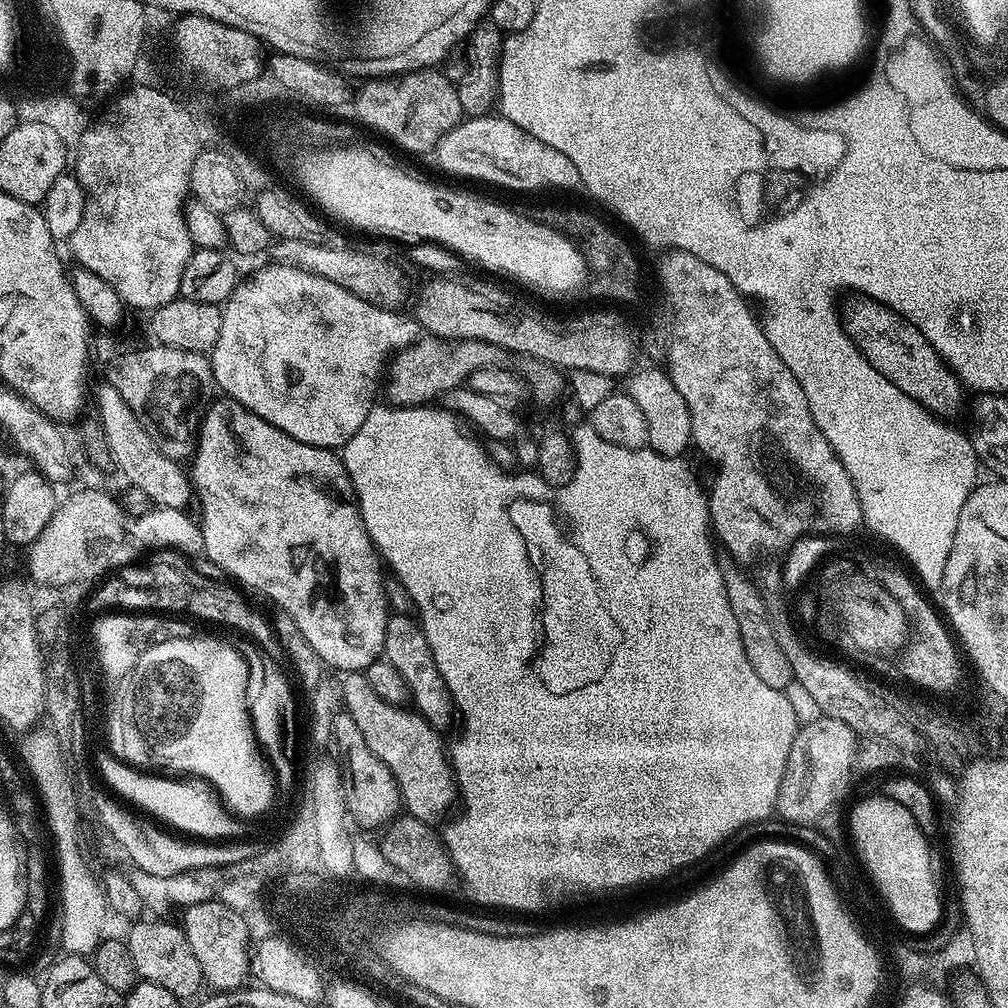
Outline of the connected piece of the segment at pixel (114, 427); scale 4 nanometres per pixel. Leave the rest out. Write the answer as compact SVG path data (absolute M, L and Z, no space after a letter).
M107 380L101 381L94 392L96 400L96 415L102 423L109 451L113 456L113 463L116 468L122 472L123 476L128 480L126 481L131 487L145 491L148 500L155 506L168 509L185 509L189 500L191 502L194 489L191 485L191 477L187 471L182 470L183 465L168 455L162 453L161 448L158 446L156 439L146 430L141 424L141 420L134 410L131 410L127 405L125 398L114 386Z

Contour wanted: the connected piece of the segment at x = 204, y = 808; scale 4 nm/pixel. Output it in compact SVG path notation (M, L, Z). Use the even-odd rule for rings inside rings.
M109 763L109 768L105 770L104 776L108 779L108 784L117 792L117 797L125 796L128 800L133 800L140 808L145 808L152 816L157 816L160 820L165 820L168 824L173 824L181 833L192 838L228 838L230 834L241 831L236 822L218 808L212 792L204 784L170 784L154 778L142 778L134 774L132 770L126 770L122 764Z

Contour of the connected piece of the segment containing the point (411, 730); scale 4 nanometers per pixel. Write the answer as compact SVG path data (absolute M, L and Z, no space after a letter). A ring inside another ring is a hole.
M345 672L342 679L344 681L340 680L338 685L343 709L354 718L354 722L358 722L366 746L370 746L390 770L406 812L431 826L436 824L439 816L447 817L448 807L457 803L458 793L446 744L440 741L441 733L431 728L411 707L378 698L363 672Z

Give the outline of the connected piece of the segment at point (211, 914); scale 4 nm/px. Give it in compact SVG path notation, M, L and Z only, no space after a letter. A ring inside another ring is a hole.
M208 900L189 904L183 909L184 920L182 927L198 962L204 971L204 979L209 985L213 984L213 989L230 992L238 988L245 987L246 981L250 976L250 940L248 944L248 932L250 925L243 921L241 913L236 912L230 906L224 905L218 900Z

